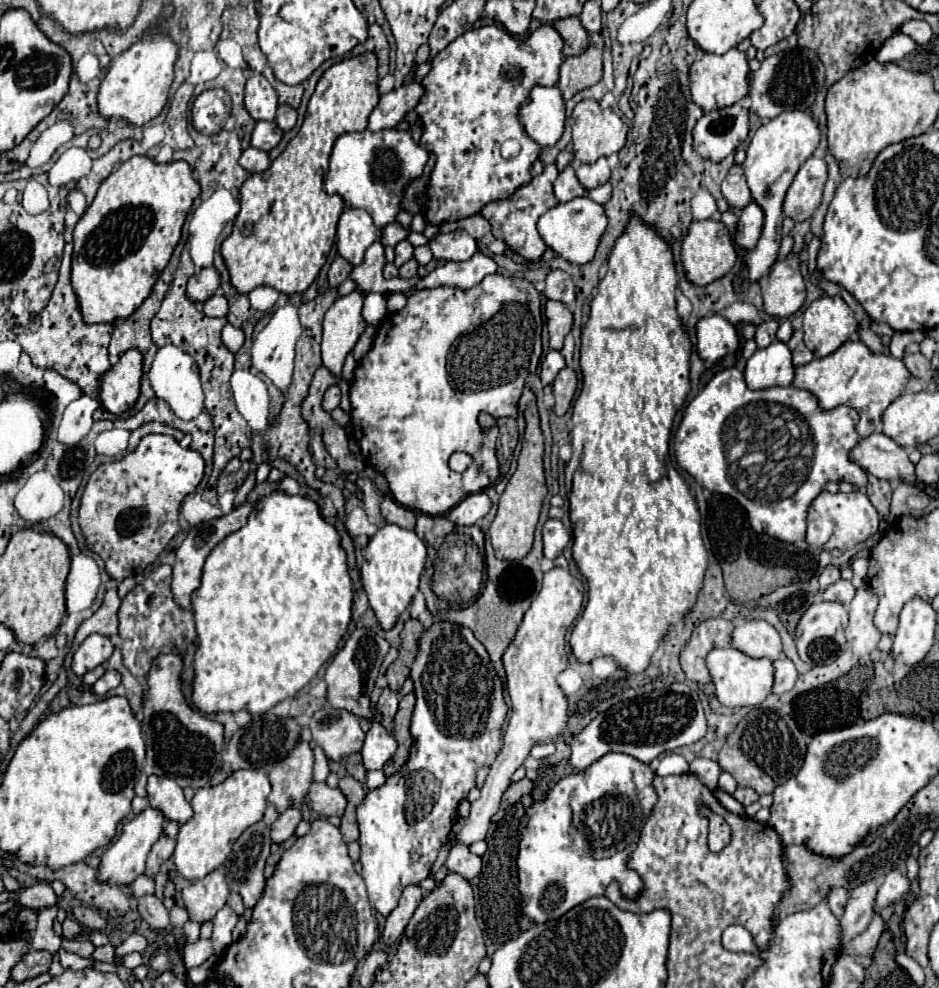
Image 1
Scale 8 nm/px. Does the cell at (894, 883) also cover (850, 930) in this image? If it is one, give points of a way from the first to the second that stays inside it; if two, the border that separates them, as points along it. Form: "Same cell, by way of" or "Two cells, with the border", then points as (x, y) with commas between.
Two cells, with the border (874, 913), (875, 898), (877, 897), (878, 889), (880, 889), (879, 882)

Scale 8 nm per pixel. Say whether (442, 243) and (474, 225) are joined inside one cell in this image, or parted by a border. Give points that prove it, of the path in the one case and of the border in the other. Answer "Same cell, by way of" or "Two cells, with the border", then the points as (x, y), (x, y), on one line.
Two cells, with the border (440, 233), (449, 233), (460, 229), (466, 230), (467, 232), (469, 232), (469, 234), (473, 235), (473, 238), (475, 238), (476, 241), (479, 242)

